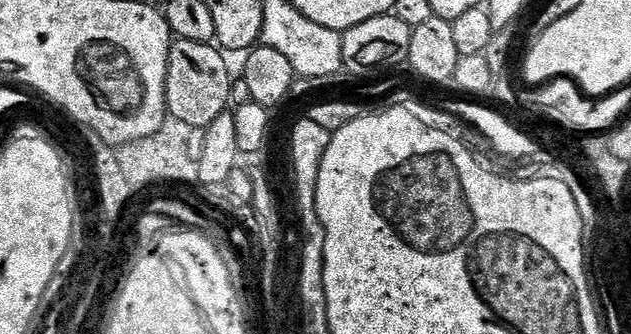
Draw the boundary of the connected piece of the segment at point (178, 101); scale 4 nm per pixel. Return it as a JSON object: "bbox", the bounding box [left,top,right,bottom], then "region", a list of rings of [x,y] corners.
{"bbox":[167,39,233,130],"region":[[[176,39],[169,50],[167,71],[167,110],[172,121],[180,120],[184,129],[206,130],[231,104],[233,73],[227,69],[228,57],[214,43],[202,44]]]}

